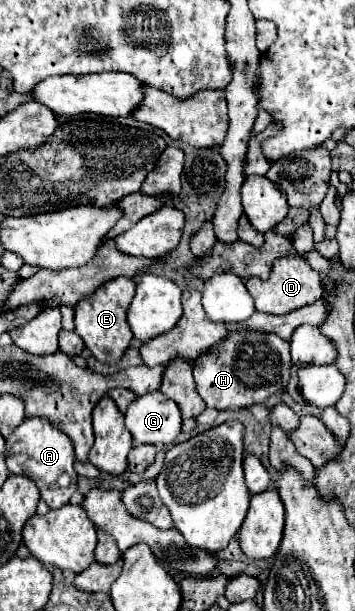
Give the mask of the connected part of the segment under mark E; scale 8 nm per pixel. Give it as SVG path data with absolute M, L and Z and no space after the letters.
M123 276L101 284L101 288L93 292L93 296L85 296L85 300L81 300L81 304L75 304L73 308L77 334L83 338L91 354L103 364L117 364L117 360L121 360L125 348L129 348L133 340L133 332L127 324L127 308L133 296L135 296L135 280Z

